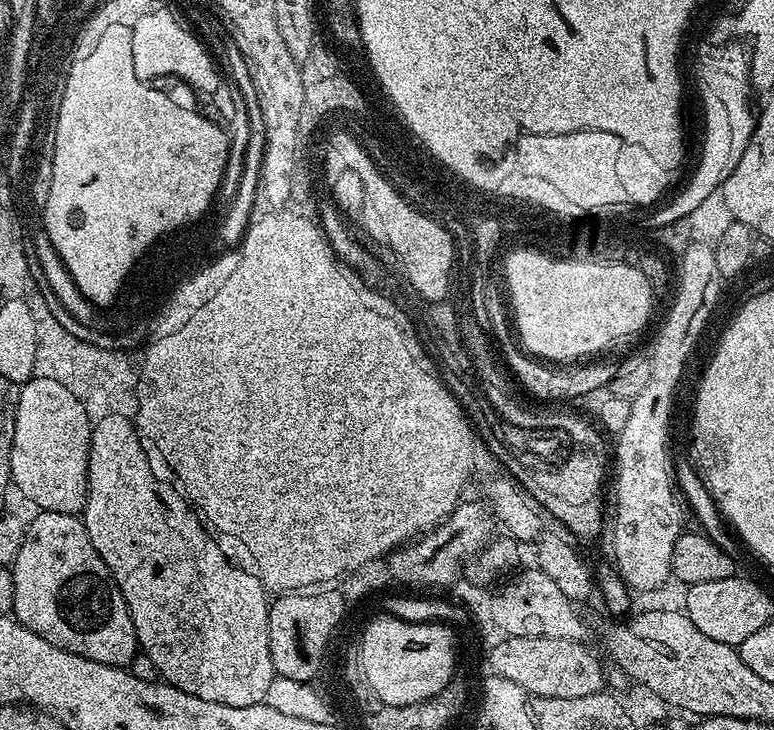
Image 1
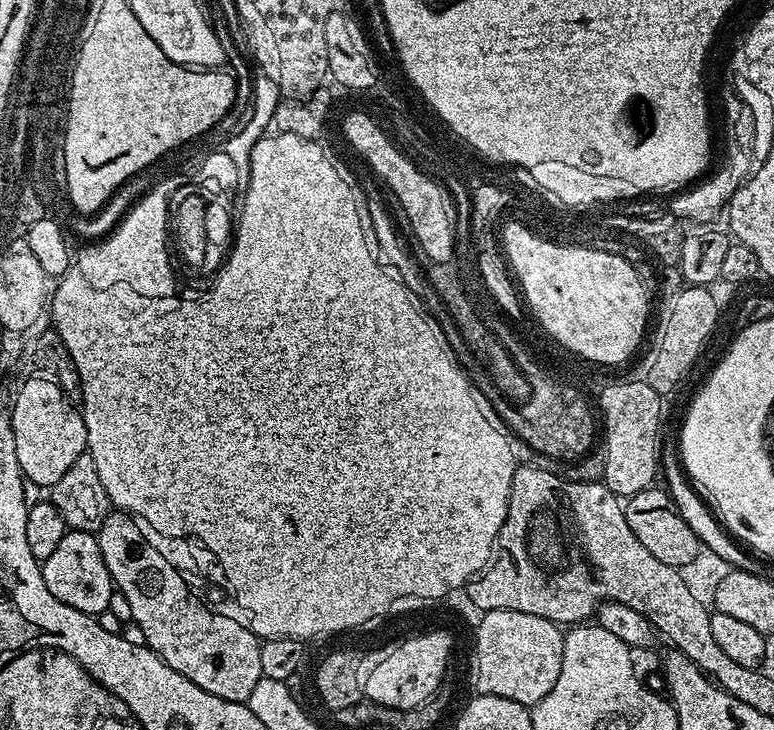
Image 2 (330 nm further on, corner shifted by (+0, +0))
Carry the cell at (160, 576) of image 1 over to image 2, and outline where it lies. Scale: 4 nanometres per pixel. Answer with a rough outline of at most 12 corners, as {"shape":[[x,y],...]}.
{"shape":[[144,532],[98,533],[143,643],[182,678],[245,703],[262,640],[204,612]]}

